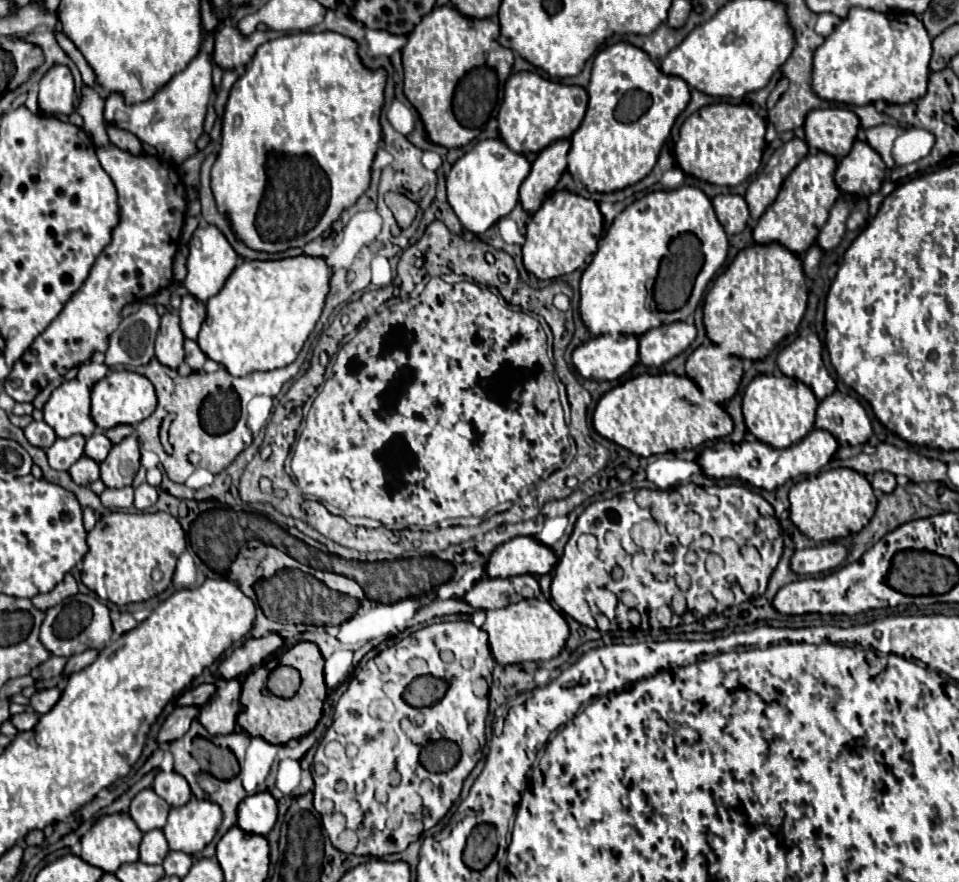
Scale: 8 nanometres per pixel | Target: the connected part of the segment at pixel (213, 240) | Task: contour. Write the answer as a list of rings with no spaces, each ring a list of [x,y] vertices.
[[[216,226],[194,230],[188,246],[190,246],[188,274],[186,274],[186,278],[184,278],[182,284],[184,284],[184,288],[186,288],[188,294],[192,294],[200,302],[206,302],[210,296],[214,296],[214,294],[220,292],[220,288],[224,286],[226,278],[230,276],[230,272],[236,266],[238,254],[232,250],[232,246],[228,244],[228,240],[224,238],[224,234]]]

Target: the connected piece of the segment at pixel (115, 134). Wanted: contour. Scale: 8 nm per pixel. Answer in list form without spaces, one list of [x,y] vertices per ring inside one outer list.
[[[108,126],[108,136],[110,136],[110,142],[120,148],[120,150],[128,150],[130,154],[142,154],[142,142],[134,136],[134,134],[128,134],[124,130],[116,130],[114,126]]]

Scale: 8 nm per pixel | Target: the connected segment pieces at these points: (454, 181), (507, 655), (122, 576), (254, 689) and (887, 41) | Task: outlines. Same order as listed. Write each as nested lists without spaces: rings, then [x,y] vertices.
[[[482,140],[460,160],[456,160],[446,176],[446,192],[448,202],[462,222],[464,230],[482,234],[500,218],[508,216],[518,204],[518,190],[528,172],[530,164],[526,162],[526,158],[512,152],[502,140]]]
[[[530,598],[528,602],[518,602],[500,610],[490,610],[482,628],[490,636],[492,656],[498,664],[550,660],[562,652],[570,636],[566,618],[548,600],[538,600],[538,598]]]
[[[108,512],[100,516],[94,530],[88,532],[88,554],[84,556],[82,564],[82,584],[88,586],[100,599],[108,600],[124,606],[130,602],[144,602],[162,594],[174,574],[174,566],[178,556],[186,550],[186,534],[180,522],[168,512],[154,512],[154,514],[130,514],[130,512]]]
[[[300,642],[288,652],[279,656],[280,665],[286,664],[298,670],[301,676],[300,690],[292,698],[274,698],[274,694],[266,688],[266,679],[269,671],[266,668],[258,668],[252,674],[246,676],[242,682],[242,700],[240,700],[240,712],[238,712],[238,724],[250,734],[260,736],[270,744],[286,744],[294,738],[302,738],[304,734],[312,732],[322,716],[322,704],[326,700],[326,684],[324,684],[324,658],[316,644],[312,642]]]
[[[852,8],[814,52],[812,90],[828,102],[864,106],[876,100],[906,104],[926,94],[932,38],[908,12],[874,12]]]

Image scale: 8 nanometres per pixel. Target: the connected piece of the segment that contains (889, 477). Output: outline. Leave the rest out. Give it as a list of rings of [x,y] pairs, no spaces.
[[[876,472],[876,474],[872,476],[872,488],[874,488],[876,492],[884,492],[884,494],[892,492],[892,490],[896,488],[896,478],[894,478],[894,474]]]

